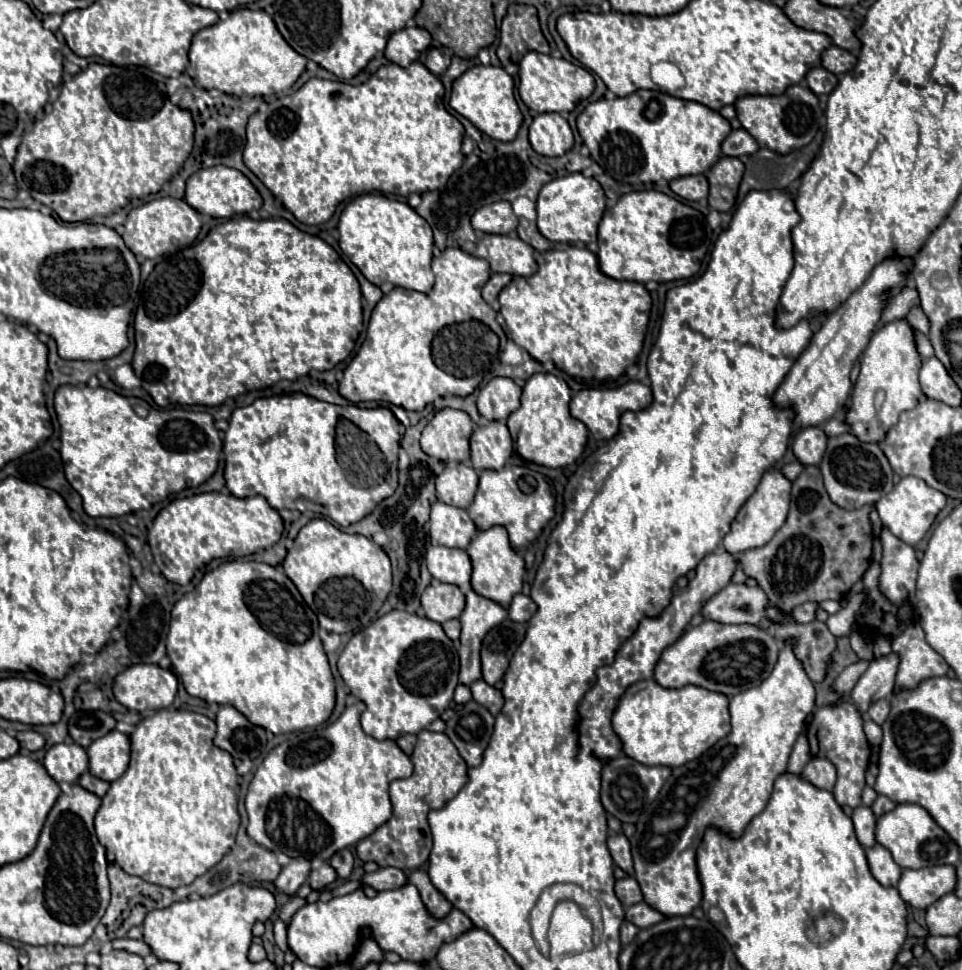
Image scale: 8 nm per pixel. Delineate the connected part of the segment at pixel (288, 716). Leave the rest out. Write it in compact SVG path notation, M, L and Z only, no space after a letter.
M227 561L205 573L201 583L171 611L167 655L189 695L207 703L233 705L251 723L275 735L321 725L335 707L335 683L319 639L317 617L293 581L267 563Z

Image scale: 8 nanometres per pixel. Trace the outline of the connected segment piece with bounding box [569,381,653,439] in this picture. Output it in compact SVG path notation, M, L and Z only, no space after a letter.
M629 381L615 389L581 389L569 403L571 415L579 421L583 421L589 429L589 433L599 435L601 439L611 439L619 431L619 417L623 411L639 411L645 409L651 403L653 395L651 389L639 381Z

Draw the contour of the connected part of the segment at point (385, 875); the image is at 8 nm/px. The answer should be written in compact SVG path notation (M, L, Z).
M385 867L363 875L359 889L373 887L375 891L389 891L389 889L399 889L403 885L405 885L405 873L395 867Z

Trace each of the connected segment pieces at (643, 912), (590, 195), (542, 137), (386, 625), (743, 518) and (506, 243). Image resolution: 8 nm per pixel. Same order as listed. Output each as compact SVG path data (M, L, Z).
M637 903L637 905L627 907L625 919L627 919L627 921L633 921L637 927L643 929L643 927L651 927L651 925L663 921L665 915L659 913L657 909L653 909L651 905L647 905L647 903Z
M571 173L553 179L539 191L537 199L537 229L549 241L559 243L591 243L597 239L597 225L605 211L605 193L593 177Z
M541 113L529 127L529 143L539 155L557 157L573 147L573 133L559 113Z
M389 611L349 639L339 655L337 669L351 693L367 705L361 715L363 731L375 739L397 739L407 733L423 731L447 709L457 687L459 655L439 623L407 611Z
M773 467L773 469L765 471L755 493L739 509L739 513L731 525L731 531L723 539L723 547L729 553L739 555L747 549L765 545L775 535L775 531L785 523L787 511L789 511L789 497L791 497L791 481L781 473L781 469Z
M483 235L473 251L475 257L485 259L493 273L509 273L529 277L537 271L533 247L519 237L509 235Z

